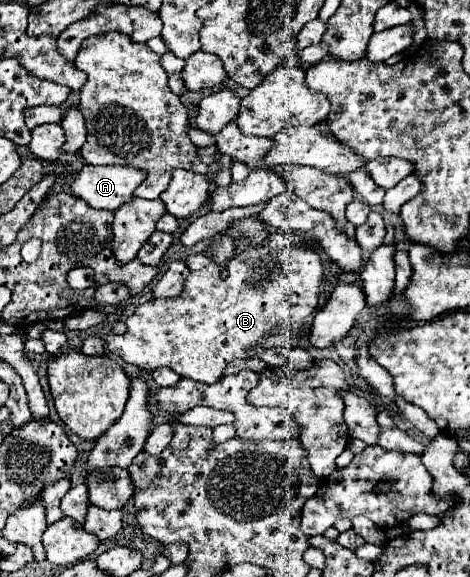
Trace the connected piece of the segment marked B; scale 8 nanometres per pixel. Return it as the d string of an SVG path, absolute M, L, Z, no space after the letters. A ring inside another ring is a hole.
M274 231L270 233L270 241L266 245L258 249L246 249L244 245L238 245L238 249L238 255L232 257L226 267L214 263L210 259L210 253L190 255L186 259L190 275L184 283L182 295L176 299L152 299L146 305L140 305L136 313L126 319L124 335L108 333L108 351L120 355L126 363L136 365L144 371L170 367L180 377L190 377L200 383L214 383L222 377L226 363L234 359L248 359L248 347L280 347L288 345L294 337L304 337L312 323L310 317L314 317L318 307L318 287L324 273L324 267L320 263L320 257L314 253L314 247L308 247L306 241L296 233ZM224 269L228 271L226 279L220 277ZM274 329L278 329L278 333L274 333L274 337L266 337Z

